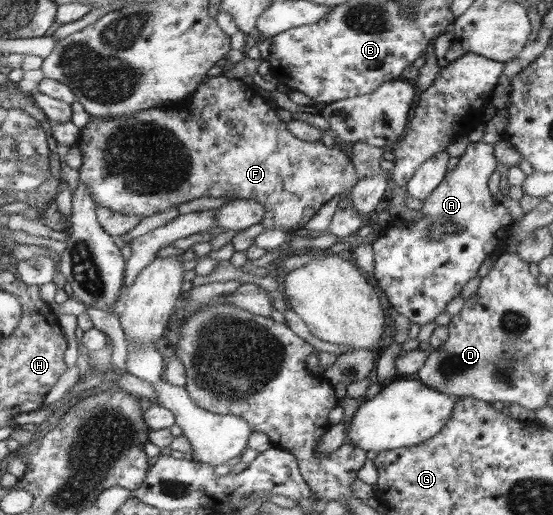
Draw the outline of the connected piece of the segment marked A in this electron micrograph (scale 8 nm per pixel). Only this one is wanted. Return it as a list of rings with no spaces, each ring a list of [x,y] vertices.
[[[482,140],[467,146],[465,153],[459,158],[457,166],[447,172],[441,184],[423,199],[420,212],[423,217],[418,221],[394,218],[390,225],[382,230],[371,243],[374,251],[373,277],[392,305],[395,313],[405,315],[417,325],[425,325],[435,321],[441,313],[446,312],[447,304],[460,295],[463,286],[473,279],[485,261],[505,239],[503,233],[511,231],[513,219],[507,209],[491,199],[488,181],[495,172],[497,159],[493,144]]]

